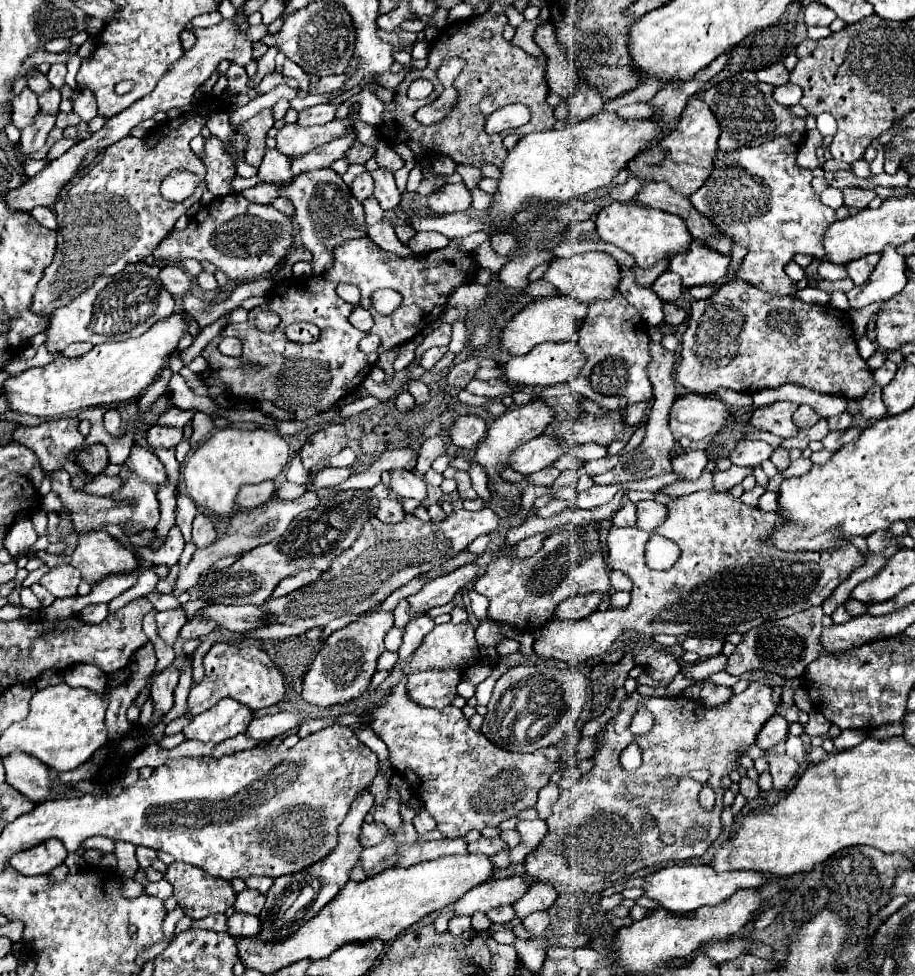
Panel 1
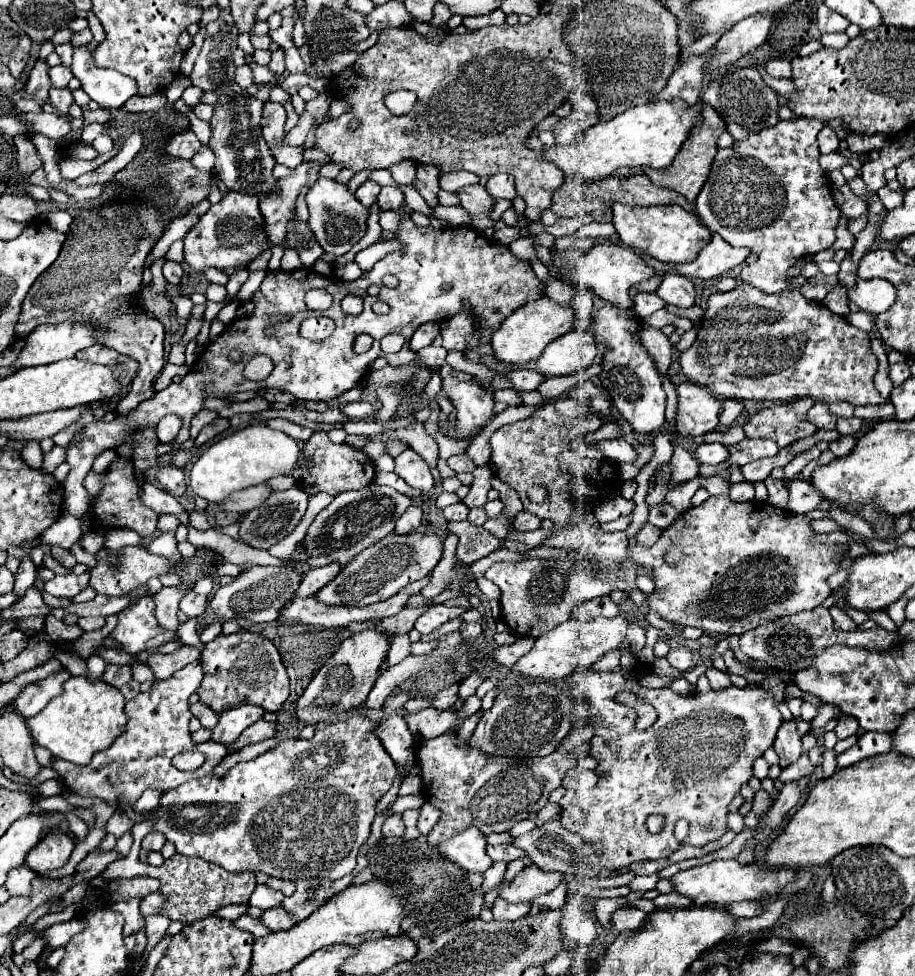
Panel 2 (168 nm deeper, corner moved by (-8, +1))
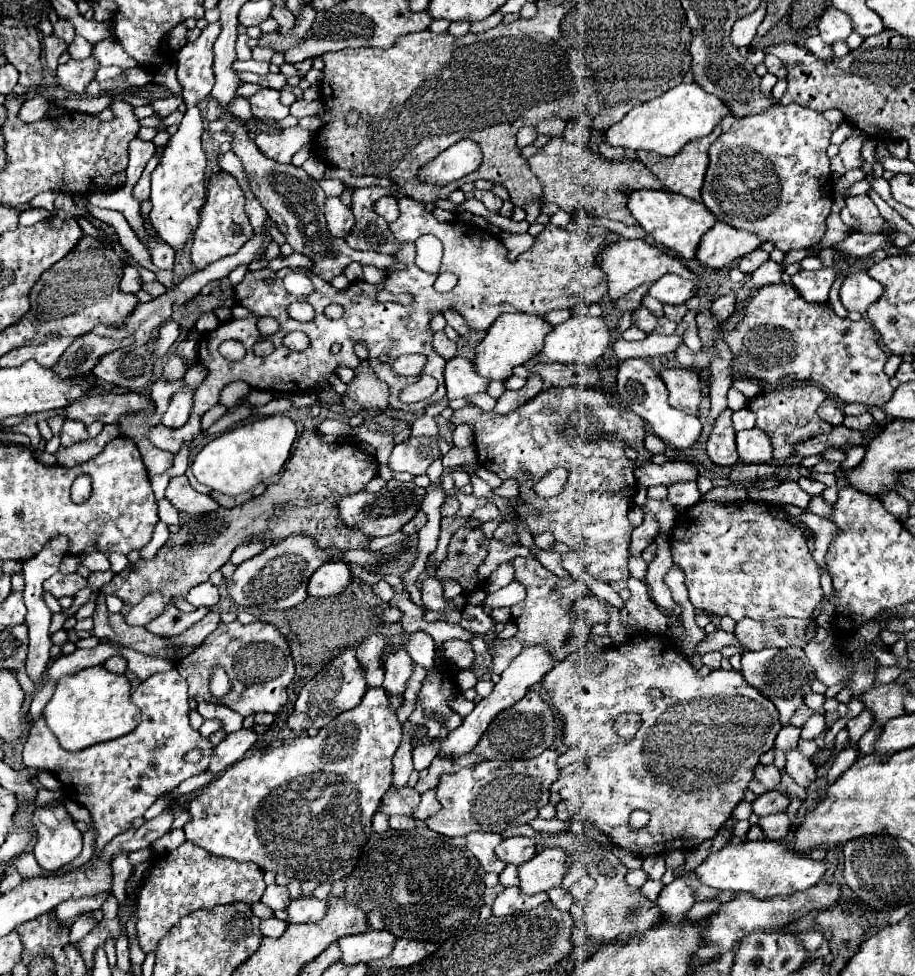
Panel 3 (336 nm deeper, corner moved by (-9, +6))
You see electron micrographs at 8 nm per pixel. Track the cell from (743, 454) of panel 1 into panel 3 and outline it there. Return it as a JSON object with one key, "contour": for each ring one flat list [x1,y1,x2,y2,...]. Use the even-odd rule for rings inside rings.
{"contour":[[748,429,736,433,738,455,742,463,768,463,772,459,772,445,764,431]]}

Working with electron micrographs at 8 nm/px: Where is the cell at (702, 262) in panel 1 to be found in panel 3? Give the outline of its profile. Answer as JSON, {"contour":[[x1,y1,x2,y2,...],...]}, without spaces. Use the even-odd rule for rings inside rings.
{"contour":[[718,221,704,237,698,249,698,261,712,269,724,267,730,261,758,249,762,239,754,237,754,233,746,233]]}

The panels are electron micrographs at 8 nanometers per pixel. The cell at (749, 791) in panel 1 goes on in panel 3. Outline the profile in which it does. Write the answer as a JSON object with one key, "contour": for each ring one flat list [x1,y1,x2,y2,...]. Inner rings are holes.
{"contour":[[766,791,754,801,754,813,760,815,770,815,770,813,780,813,788,807,790,797,780,793,780,791]]}

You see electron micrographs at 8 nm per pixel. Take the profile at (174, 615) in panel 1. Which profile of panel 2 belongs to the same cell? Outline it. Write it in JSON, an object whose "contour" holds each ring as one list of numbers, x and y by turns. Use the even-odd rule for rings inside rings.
{"contour":[[189,592,183,600,181,600,181,612,187,616,187,618,193,618,193,616,201,616,207,608,207,598,205,596,197,596,195,592]]}

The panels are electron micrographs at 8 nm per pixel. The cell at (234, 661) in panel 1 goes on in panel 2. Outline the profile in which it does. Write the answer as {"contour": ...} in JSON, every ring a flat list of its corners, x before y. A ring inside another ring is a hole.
{"contour":[[239,630,231,636,219,634,213,642,205,644,201,652,201,666,205,678,197,690,199,700,215,712,235,708,239,704,255,704,267,712,279,712,289,698,289,678,281,656,271,640,261,634]]}

